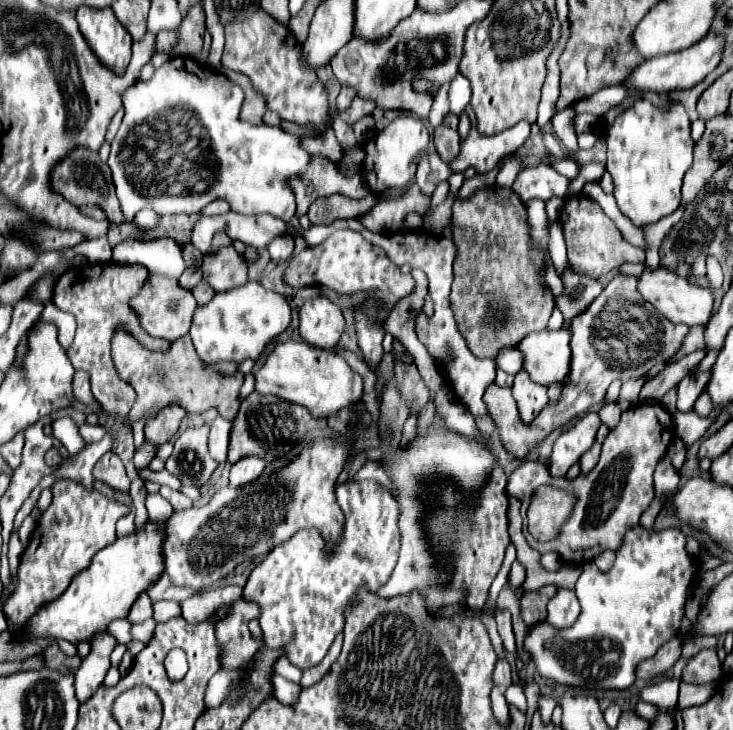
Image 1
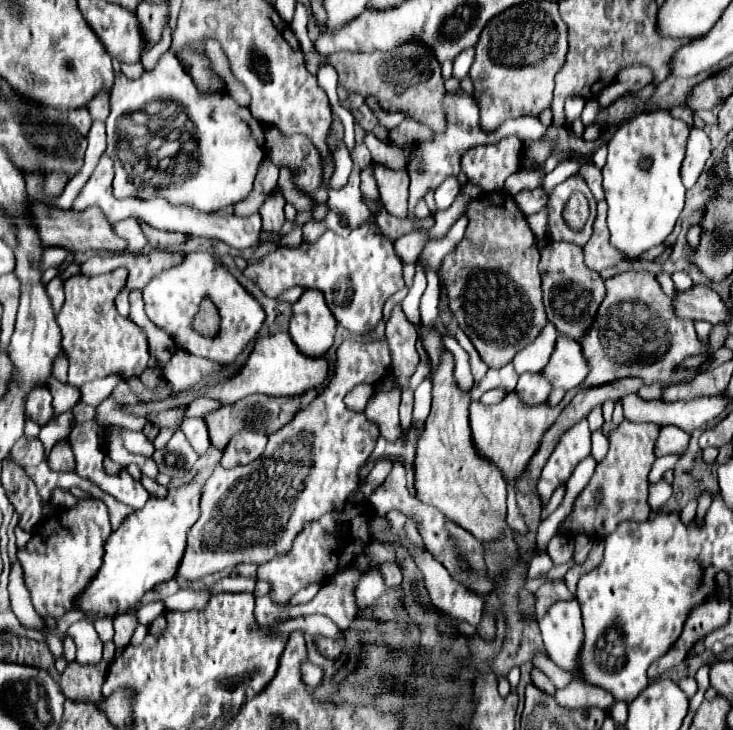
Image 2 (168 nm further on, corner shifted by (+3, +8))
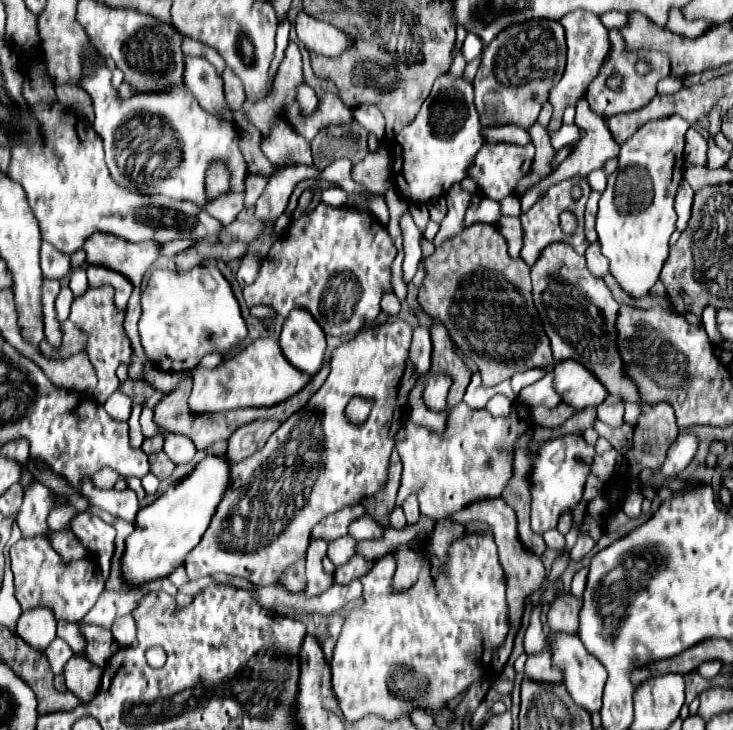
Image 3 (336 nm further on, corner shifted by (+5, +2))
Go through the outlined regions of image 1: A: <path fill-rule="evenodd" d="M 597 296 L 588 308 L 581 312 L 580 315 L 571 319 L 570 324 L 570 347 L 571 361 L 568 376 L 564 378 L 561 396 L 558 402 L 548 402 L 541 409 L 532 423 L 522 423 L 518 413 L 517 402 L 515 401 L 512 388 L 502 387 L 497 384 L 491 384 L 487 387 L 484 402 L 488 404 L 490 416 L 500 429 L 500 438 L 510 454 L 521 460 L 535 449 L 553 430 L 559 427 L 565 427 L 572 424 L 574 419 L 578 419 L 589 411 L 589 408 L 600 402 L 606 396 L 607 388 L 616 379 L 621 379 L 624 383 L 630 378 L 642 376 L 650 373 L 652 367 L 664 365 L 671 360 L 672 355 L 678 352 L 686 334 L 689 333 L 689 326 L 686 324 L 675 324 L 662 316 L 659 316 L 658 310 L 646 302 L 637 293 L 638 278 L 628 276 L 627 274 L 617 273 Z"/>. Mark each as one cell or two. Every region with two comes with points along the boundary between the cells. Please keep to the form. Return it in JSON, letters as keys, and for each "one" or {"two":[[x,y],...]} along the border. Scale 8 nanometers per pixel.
{"A":"one"}

